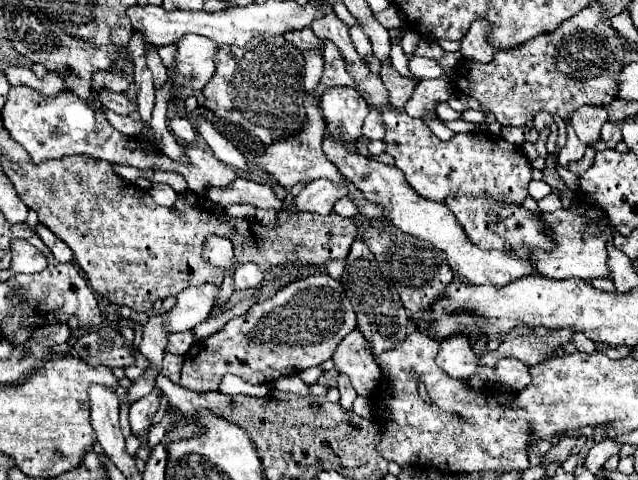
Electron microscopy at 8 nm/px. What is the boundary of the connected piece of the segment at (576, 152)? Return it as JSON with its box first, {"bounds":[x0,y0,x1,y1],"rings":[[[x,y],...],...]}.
{"bounds":[557,124,587,166],"rings":[[[567,124],[567,142],[565,142],[565,146],[559,150],[557,162],[559,162],[561,166],[567,166],[571,160],[583,158],[585,148],[587,148],[587,144],[583,144],[583,142],[577,138],[577,134],[573,132],[573,128]]]}

